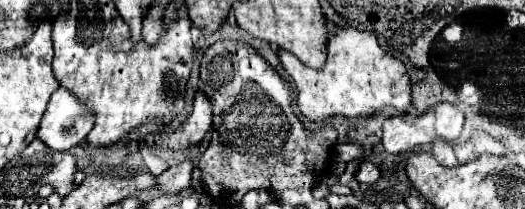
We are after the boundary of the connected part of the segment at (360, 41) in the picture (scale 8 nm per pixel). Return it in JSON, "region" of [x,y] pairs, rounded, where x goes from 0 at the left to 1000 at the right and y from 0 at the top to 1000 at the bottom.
{"region":[[[634,129],[623,196],[623,301],[611,340],[589,330],[562,263],[543,244],[531,244],[531,282],[566,407],[570,531],[596,589],[638,550],[699,569],[726,541],[737,502],[756,512],[764,550],[779,550],[783,531],[783,388],[775,330],[760,282],[741,273],[722,225],[710,158],[680,148],[672,129]]]}

